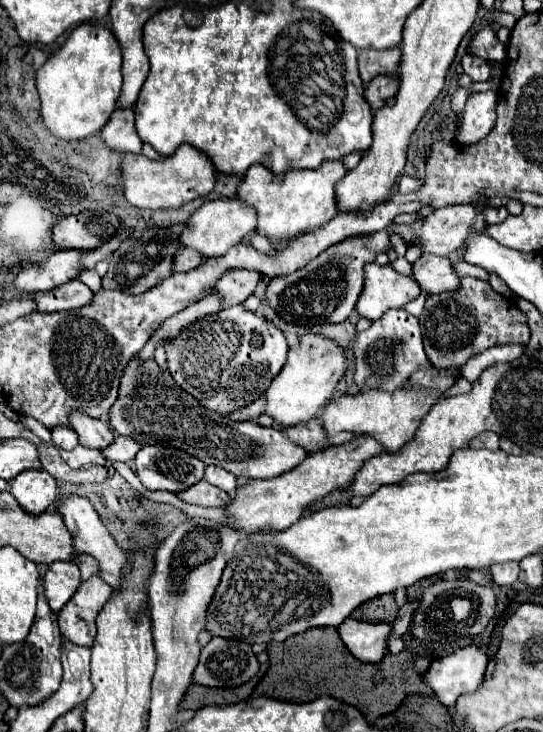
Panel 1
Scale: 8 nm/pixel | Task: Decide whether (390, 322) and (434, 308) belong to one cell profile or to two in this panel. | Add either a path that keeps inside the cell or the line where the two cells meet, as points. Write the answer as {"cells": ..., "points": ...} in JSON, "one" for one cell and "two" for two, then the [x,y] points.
{"cells":"two","points":[[418,318],[425,353],[427,354],[429,361],[431,361],[434,367]]}

